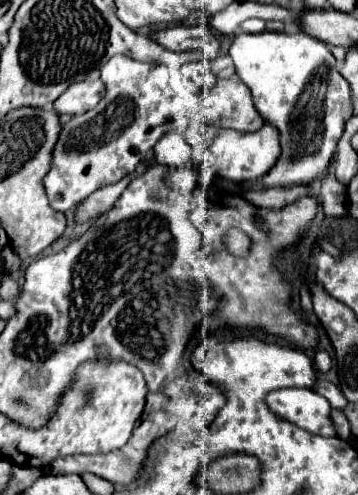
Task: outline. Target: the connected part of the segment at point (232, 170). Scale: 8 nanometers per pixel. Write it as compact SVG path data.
M265 123L259 131L255 133L241 133L241 131L231 131L231 129L217 129L217 127L207 127L203 129L201 137L197 139L187 137L187 143L193 147L193 155L197 161L205 163L209 169L213 169L217 175L231 179L231 181L255 181L271 167L275 167L279 155L281 155L281 145L279 145L279 131Z

